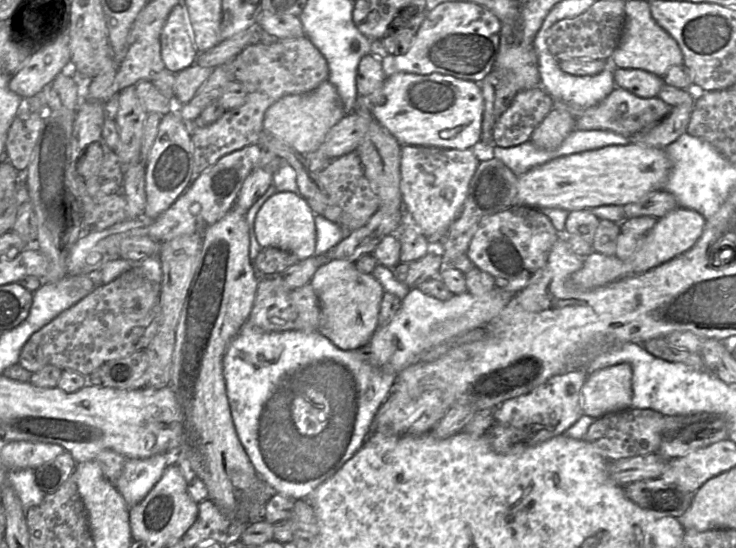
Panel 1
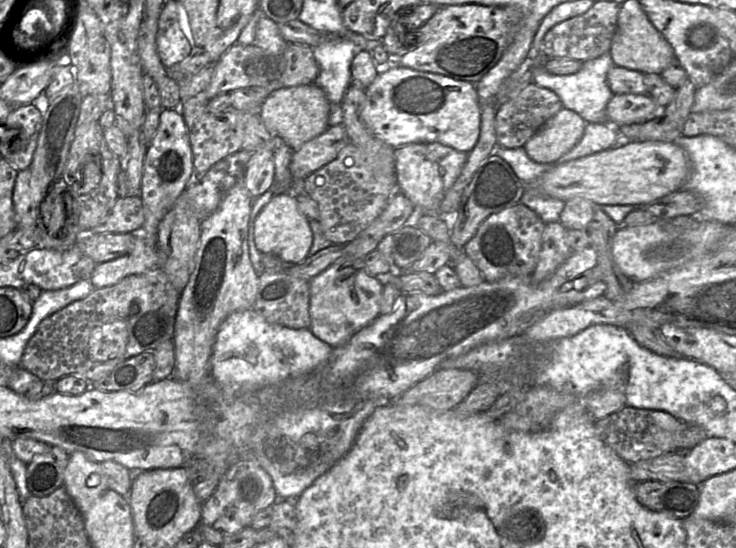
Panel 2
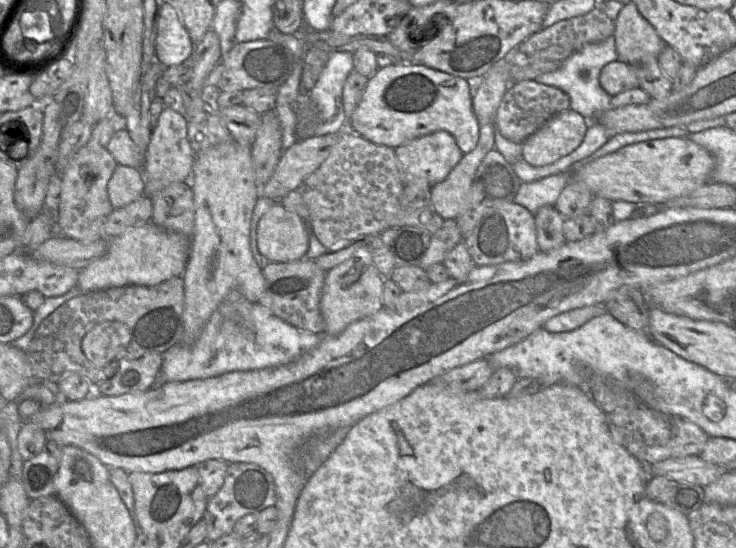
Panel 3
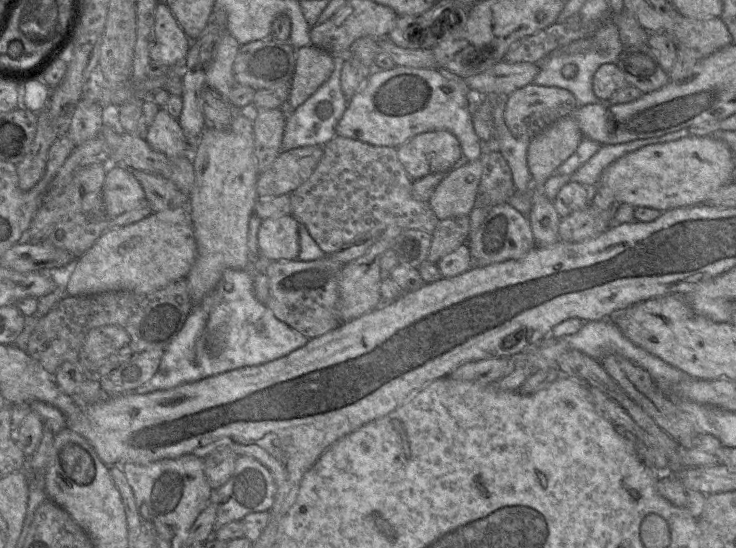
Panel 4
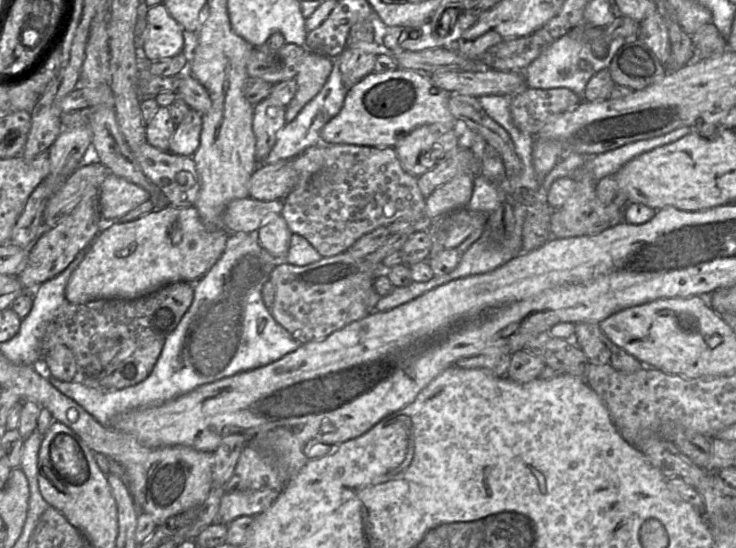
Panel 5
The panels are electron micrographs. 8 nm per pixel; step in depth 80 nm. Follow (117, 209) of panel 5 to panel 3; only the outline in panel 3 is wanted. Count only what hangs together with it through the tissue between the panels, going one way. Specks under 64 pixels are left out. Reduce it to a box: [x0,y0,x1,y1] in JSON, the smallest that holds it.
[107,165,144,209]

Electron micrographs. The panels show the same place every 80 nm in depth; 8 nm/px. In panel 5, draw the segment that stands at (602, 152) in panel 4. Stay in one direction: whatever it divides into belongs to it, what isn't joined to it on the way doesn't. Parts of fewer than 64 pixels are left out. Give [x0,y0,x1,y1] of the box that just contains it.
[588,126,690,182]

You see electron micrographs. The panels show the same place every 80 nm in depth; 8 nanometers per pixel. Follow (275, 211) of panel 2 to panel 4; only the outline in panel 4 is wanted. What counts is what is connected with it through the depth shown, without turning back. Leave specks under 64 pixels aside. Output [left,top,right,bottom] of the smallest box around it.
[258,215,299,262]

